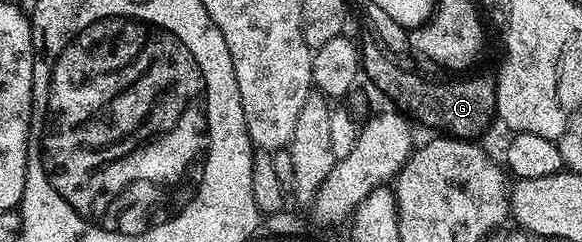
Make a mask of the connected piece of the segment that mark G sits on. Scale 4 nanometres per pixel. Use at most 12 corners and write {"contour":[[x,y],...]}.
{"contour":[[373,38],[361,74],[407,119],[451,139],[481,140],[495,122],[493,78],[433,83]]}

